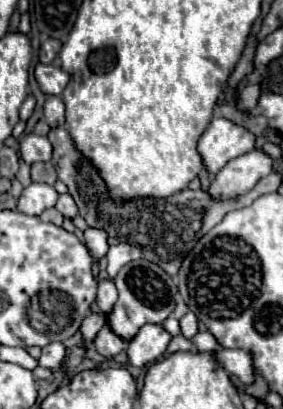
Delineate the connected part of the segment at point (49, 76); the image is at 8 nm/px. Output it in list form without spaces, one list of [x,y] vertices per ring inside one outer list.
[[[36,65],[36,81],[46,95],[62,95],[68,79],[70,77],[56,65]]]

